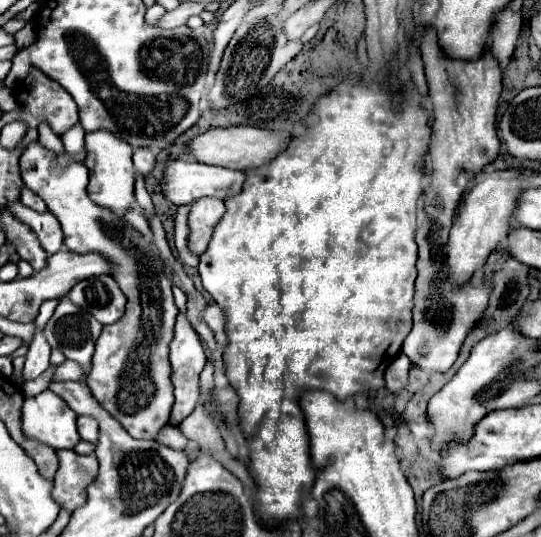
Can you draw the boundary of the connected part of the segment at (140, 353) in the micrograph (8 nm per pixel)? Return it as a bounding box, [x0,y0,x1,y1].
[20,143,178,439]

